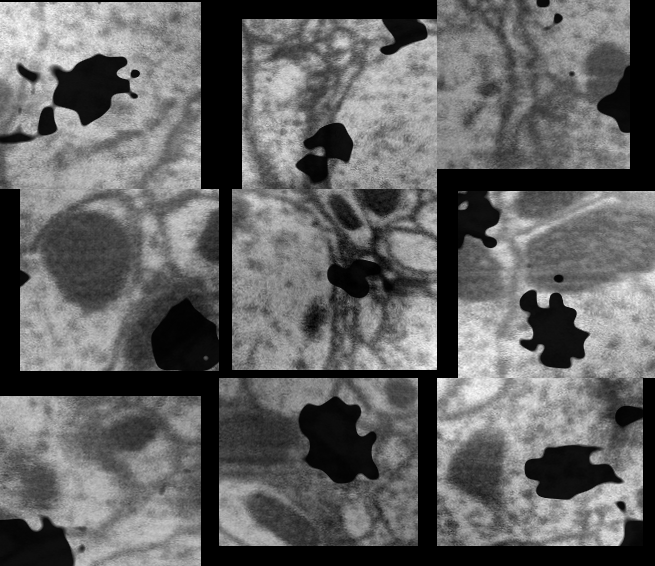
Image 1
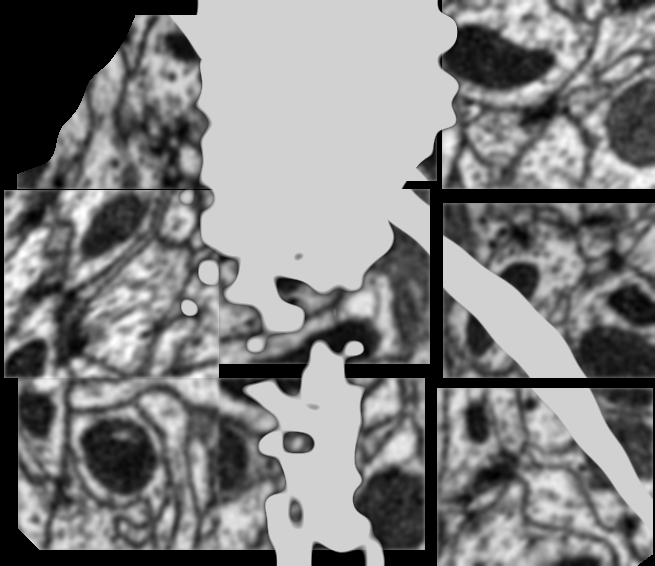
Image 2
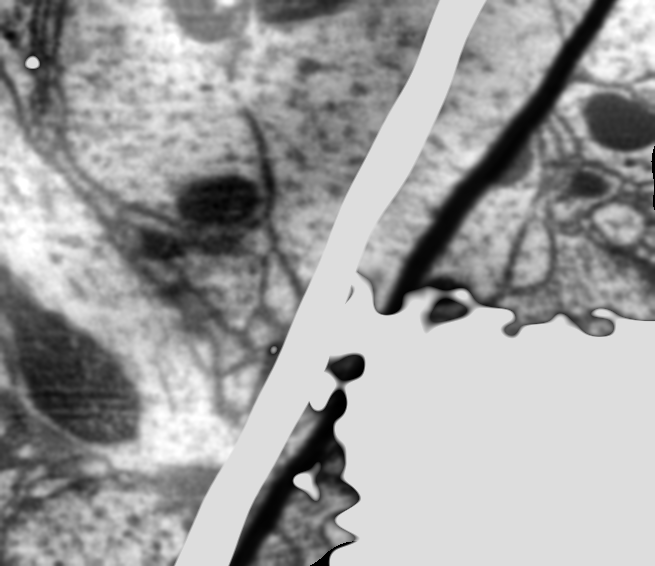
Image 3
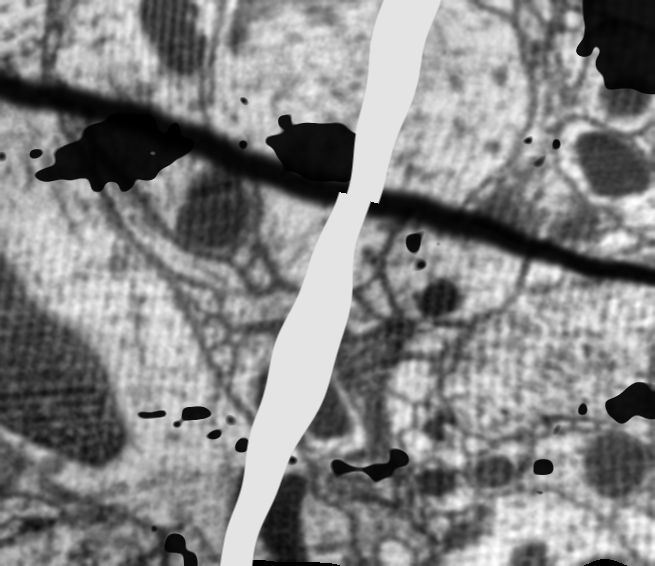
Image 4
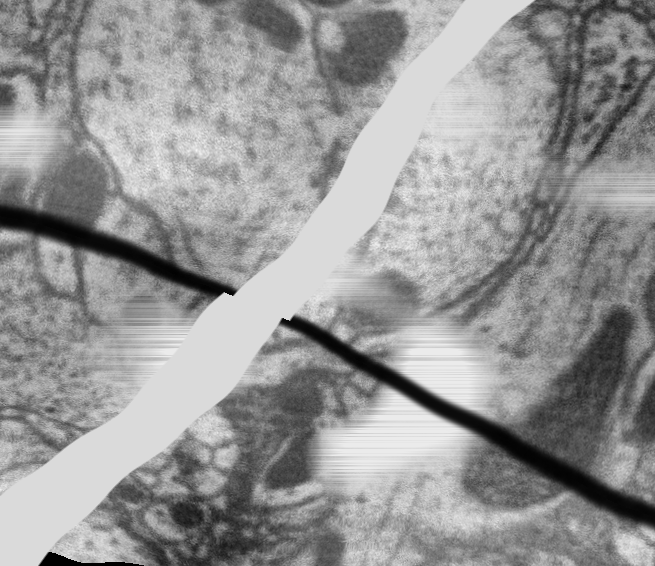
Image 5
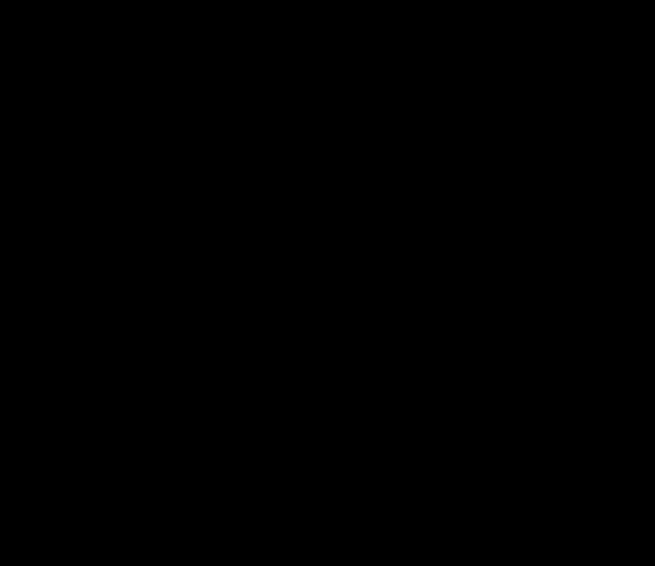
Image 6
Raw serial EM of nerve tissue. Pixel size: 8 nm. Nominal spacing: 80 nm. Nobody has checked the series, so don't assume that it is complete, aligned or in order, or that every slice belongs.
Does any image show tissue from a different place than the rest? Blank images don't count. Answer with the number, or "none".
2

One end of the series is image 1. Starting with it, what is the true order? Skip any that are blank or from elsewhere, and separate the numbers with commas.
1, 3, 5, 4

